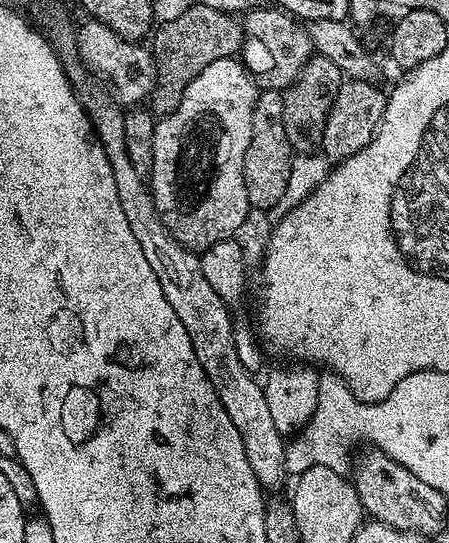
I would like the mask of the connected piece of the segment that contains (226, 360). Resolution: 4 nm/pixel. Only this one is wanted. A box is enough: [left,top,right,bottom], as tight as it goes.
[70,68,286,490]

